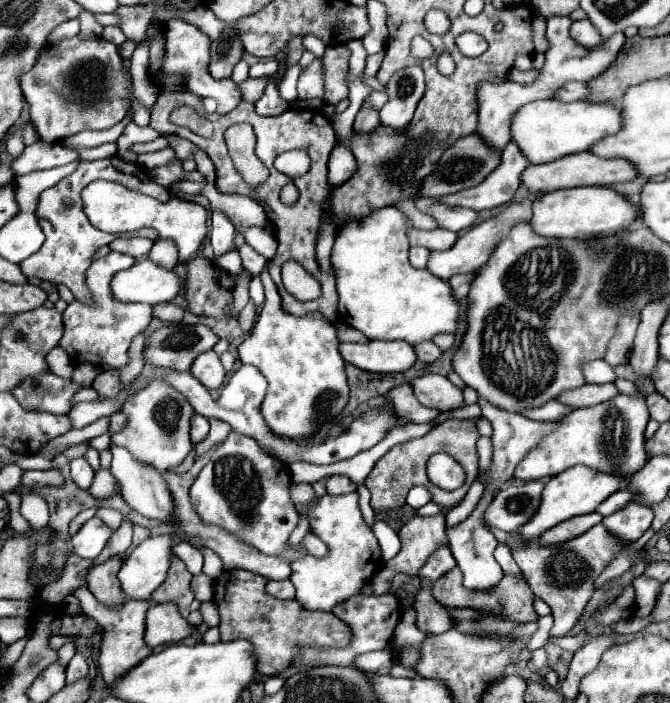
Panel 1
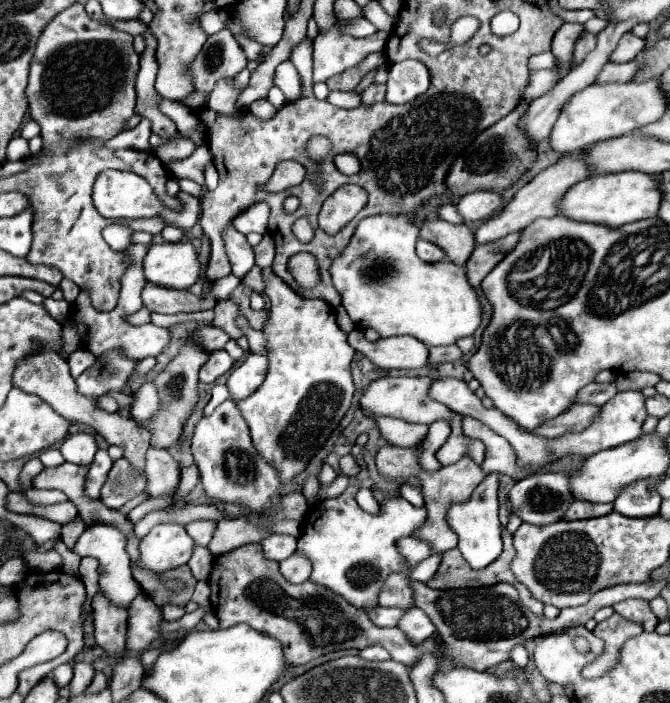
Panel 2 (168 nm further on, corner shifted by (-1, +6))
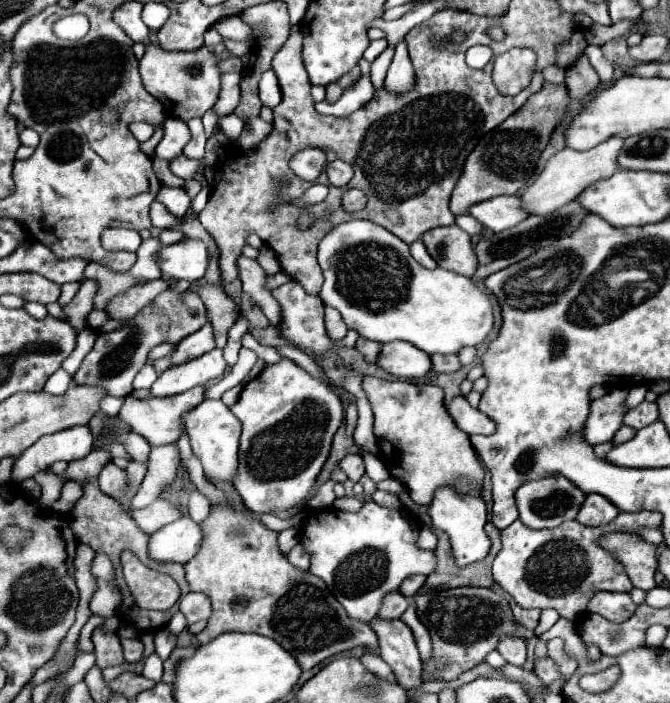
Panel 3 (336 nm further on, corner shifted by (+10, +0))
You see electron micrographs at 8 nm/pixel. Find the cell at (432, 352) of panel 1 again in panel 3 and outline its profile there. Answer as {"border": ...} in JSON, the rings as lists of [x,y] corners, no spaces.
{"border":[[[433,354],[431,362],[433,362],[433,372],[437,372],[437,374],[441,374],[441,372],[457,372],[461,368],[461,362],[459,362],[457,356]]]}

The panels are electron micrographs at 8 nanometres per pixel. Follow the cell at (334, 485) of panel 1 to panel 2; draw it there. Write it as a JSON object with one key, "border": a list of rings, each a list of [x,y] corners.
{"border":[[[348,454],[348,456],[344,456],[342,460],[340,460],[340,472],[344,474],[344,476],[356,476],[358,472],[360,472],[360,468],[358,468],[358,464],[356,464],[356,460]]]}

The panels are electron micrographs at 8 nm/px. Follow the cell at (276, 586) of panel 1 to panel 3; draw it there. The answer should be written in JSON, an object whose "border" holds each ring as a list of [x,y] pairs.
{"border":[[[297,544],[297,546],[287,554],[287,558],[289,558],[289,562],[293,562],[293,566],[297,566],[297,568],[301,568],[301,570],[309,570],[309,552],[307,552],[301,544]]]}

